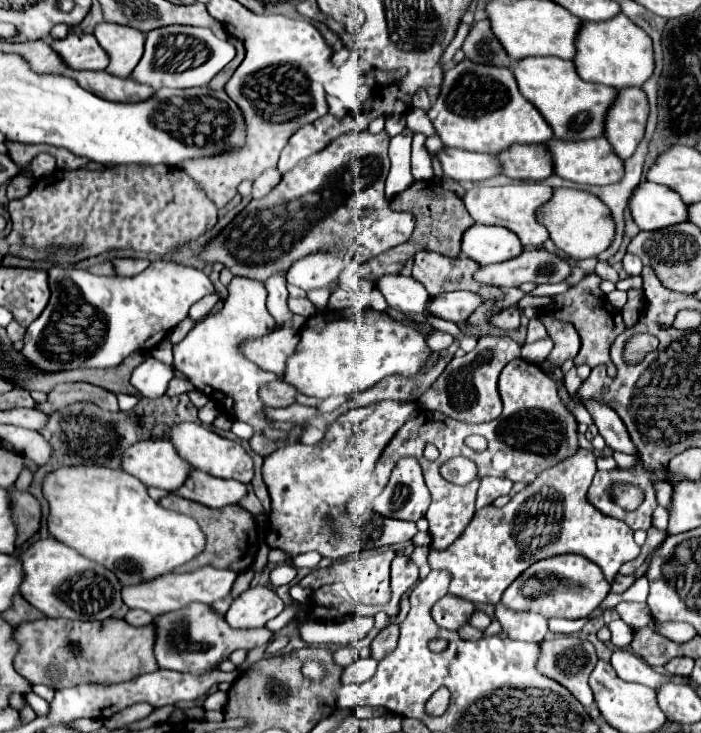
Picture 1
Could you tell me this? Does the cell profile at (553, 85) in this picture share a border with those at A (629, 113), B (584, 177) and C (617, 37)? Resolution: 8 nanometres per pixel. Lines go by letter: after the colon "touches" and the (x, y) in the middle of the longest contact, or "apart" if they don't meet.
A: touches (608, 111)
B: touches (578, 139)
C: touches (590, 81)

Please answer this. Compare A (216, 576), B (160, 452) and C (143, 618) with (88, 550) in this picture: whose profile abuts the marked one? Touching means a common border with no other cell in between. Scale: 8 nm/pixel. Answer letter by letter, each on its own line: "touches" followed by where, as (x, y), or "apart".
A: touches (148, 579)
B: touches (135, 477)
C: apart

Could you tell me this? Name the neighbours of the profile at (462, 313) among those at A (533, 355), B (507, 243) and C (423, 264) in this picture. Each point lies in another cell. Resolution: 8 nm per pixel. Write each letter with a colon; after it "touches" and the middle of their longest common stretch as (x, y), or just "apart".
A: apart
B: apart
C: touches (459, 290)

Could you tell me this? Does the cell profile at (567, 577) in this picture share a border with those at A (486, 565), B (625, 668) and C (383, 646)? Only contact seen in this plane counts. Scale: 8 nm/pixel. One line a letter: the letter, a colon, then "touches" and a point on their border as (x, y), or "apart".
A: touches (558, 555)
B: apart
C: apart

